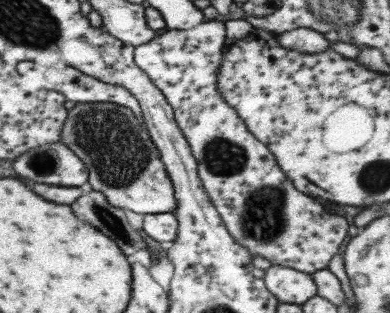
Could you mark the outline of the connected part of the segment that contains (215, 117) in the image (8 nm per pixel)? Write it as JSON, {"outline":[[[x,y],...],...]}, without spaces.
{"outline":[[[203,20],[187,29],[171,29],[154,36],[133,49],[132,59],[155,88],[161,91],[172,108],[173,118],[189,143],[191,155],[197,163],[197,177],[201,179],[201,186],[209,195],[229,235],[243,245],[251,256],[262,256],[271,265],[284,266],[307,274],[325,269],[331,257],[337,254],[339,244],[347,236],[347,222],[341,216],[328,215],[321,204],[297,192],[279,170],[265,144],[251,135],[237,111],[229,107],[219,95],[216,81],[224,42],[223,22]]]}

